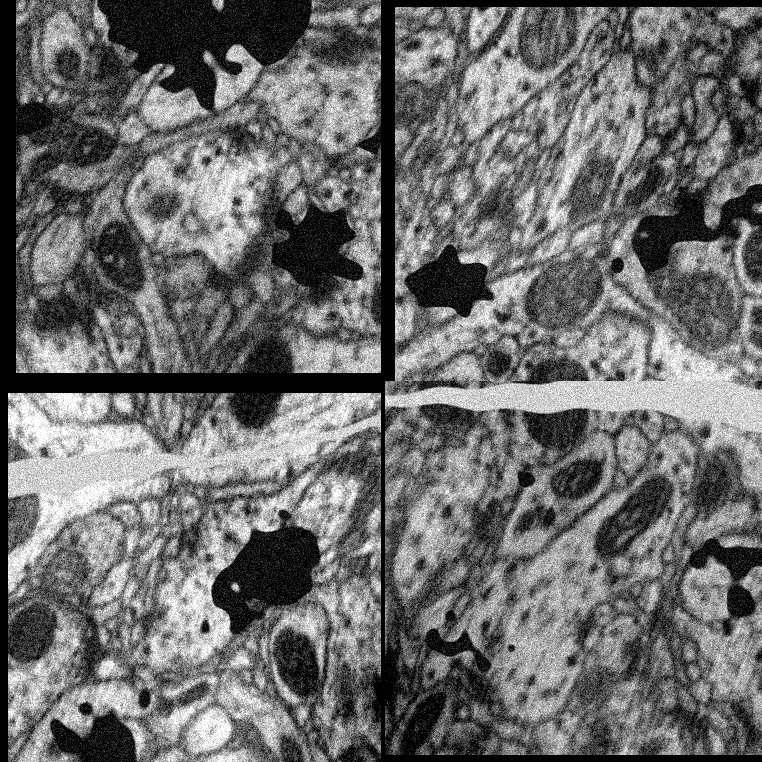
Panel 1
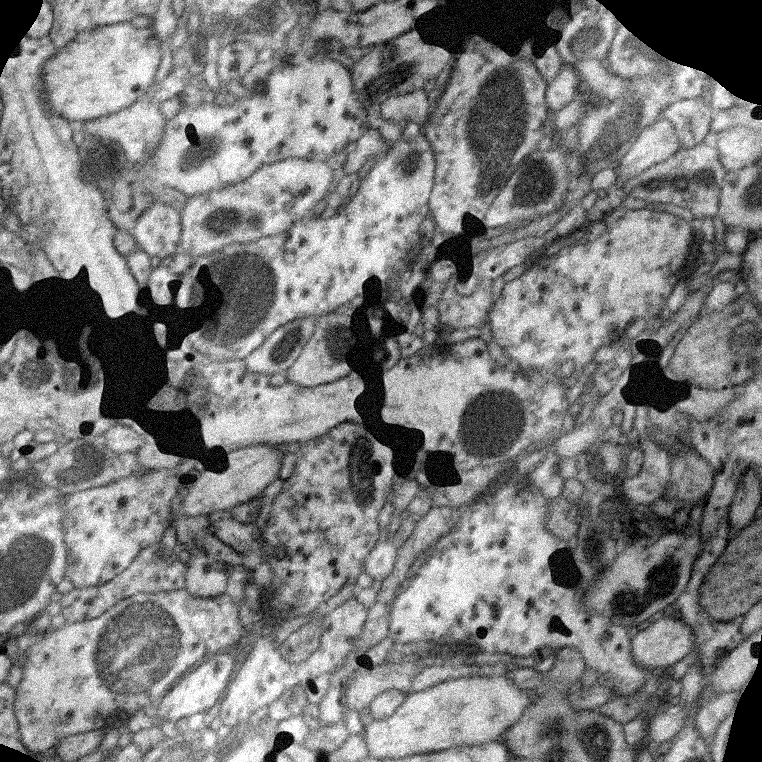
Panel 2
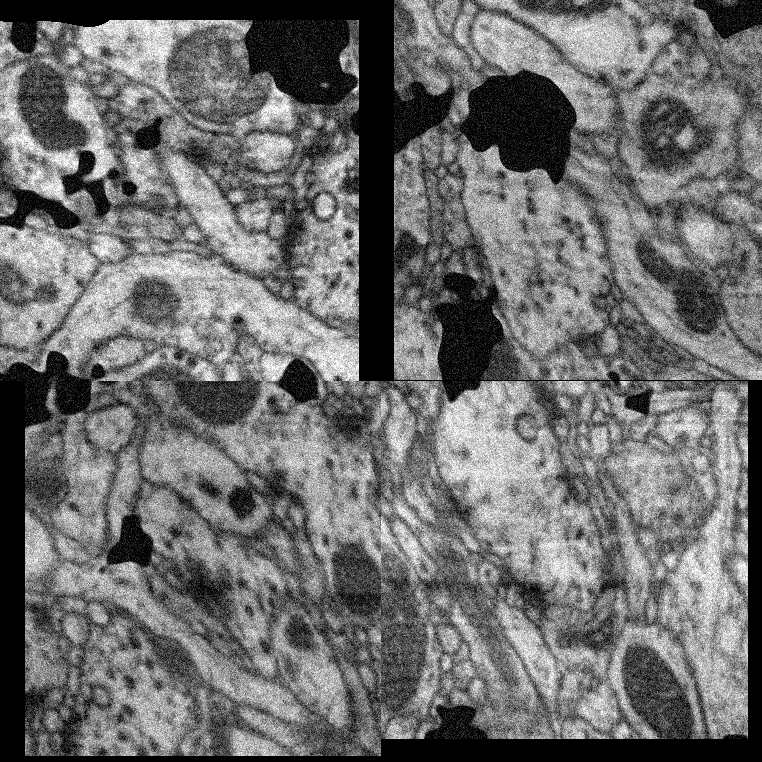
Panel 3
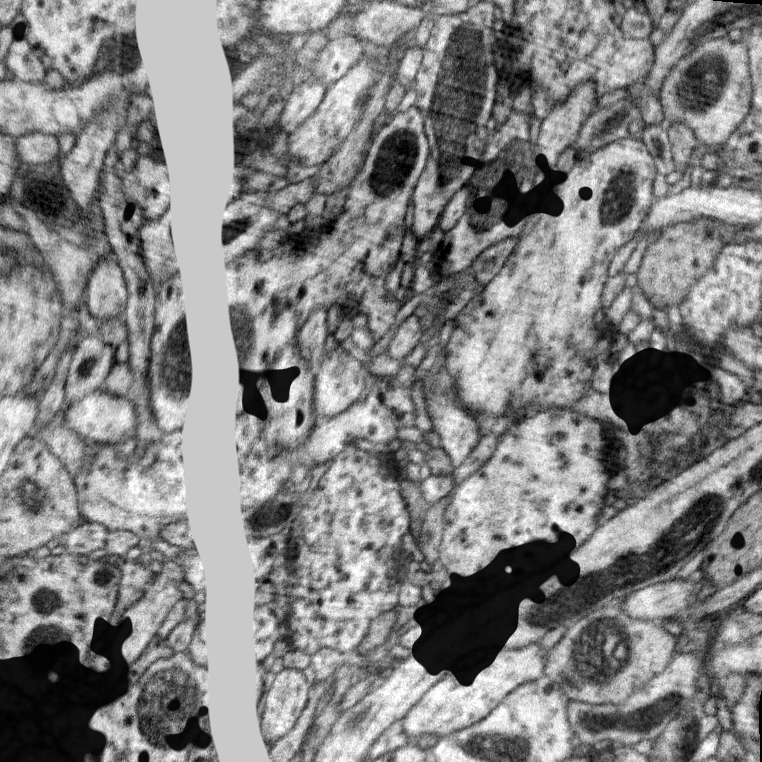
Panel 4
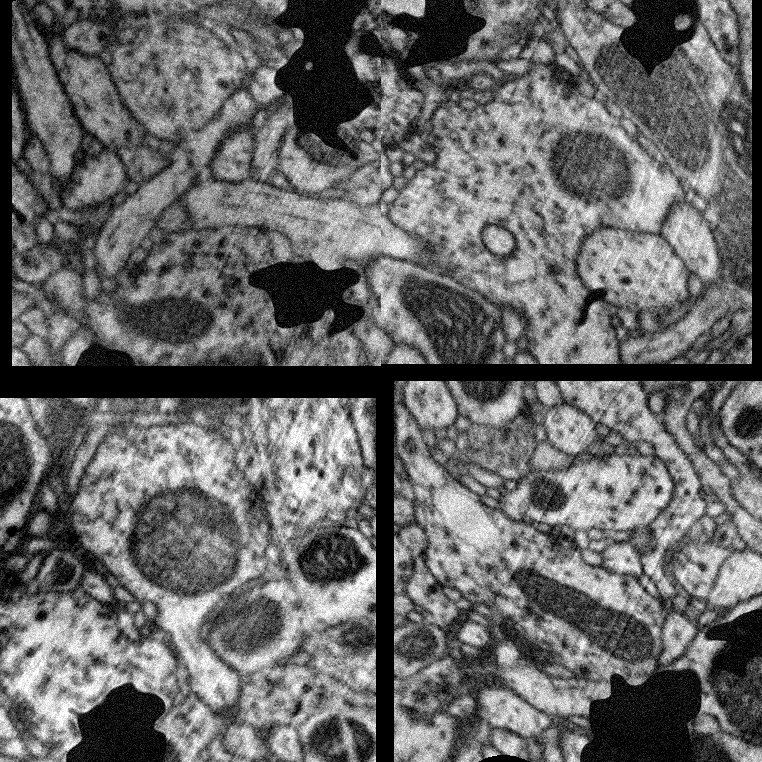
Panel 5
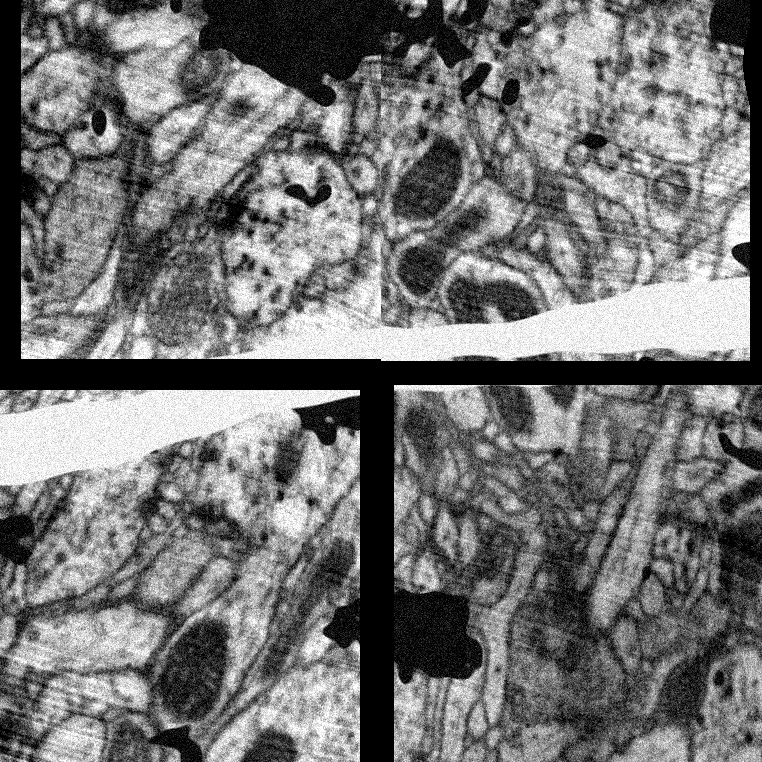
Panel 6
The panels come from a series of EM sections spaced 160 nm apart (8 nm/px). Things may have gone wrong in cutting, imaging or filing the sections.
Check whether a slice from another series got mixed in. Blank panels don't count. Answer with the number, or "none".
5

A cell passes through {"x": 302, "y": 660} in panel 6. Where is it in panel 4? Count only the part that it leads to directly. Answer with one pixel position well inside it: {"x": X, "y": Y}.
{"x": 559, "y": 128}

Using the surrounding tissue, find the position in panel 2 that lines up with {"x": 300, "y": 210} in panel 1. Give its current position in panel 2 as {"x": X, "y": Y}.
{"x": 428, "y": 555}

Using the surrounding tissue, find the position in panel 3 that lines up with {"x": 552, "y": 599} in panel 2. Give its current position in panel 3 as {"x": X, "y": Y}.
{"x": 618, "y": 247}

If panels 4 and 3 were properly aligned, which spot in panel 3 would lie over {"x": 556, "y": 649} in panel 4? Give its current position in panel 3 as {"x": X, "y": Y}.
{"x": 595, "y": 115}

